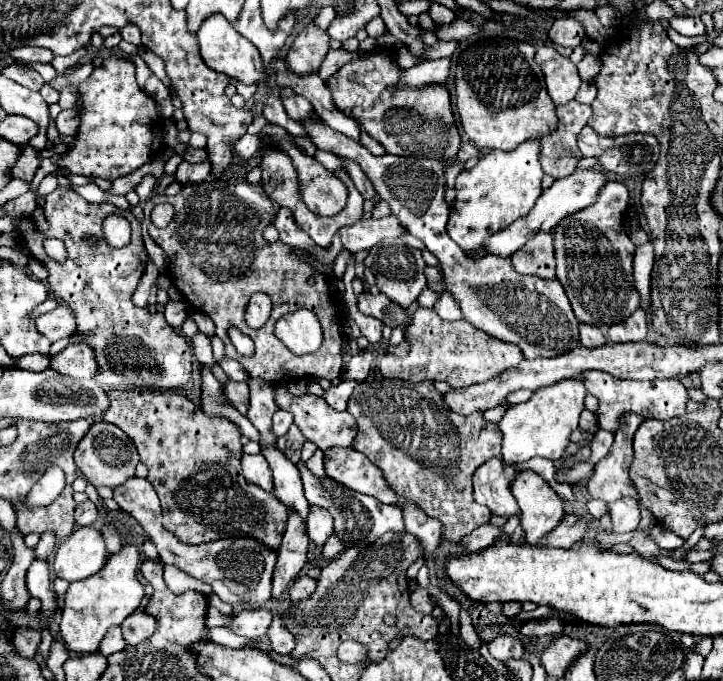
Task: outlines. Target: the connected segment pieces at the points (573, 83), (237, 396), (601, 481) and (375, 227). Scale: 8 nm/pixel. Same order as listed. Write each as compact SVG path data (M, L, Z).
M547 45L537 47L535 61L539 63L539 67L545 75L547 91L549 91L549 97L553 99L553 103L565 105L565 103L573 101L579 91L579 85L581 85L577 67L567 57L559 55L553 47L547 47Z
M233 379L223 381L223 395L225 395L227 405L231 405L241 415L245 415L245 409L249 407L249 387L247 387L247 383L235 383Z
M627 413L621 419L611 453L595 465L595 471L587 481L587 491L593 499L601 499L609 503L609 501L617 501L617 497L627 497L627 495L637 497L627 473L633 459L633 435L641 423L643 417L635 413Z
M389 215L383 219L359 219L353 225L345 225L339 229L339 235L343 239L343 249L351 253L359 253L363 249L371 249L377 245L377 241L399 237L403 233L401 225L397 225L397 217Z

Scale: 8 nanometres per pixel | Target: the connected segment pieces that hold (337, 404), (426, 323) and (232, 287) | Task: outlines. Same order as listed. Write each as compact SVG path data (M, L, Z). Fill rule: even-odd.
M343 381L339 385L331 385L329 389L325 389L323 393L323 399L337 411L343 411L345 405L347 405L347 399L349 395L353 393L353 387L357 385L357 381Z
M423 307L415 311L413 321L405 331L405 337L411 343L407 357L395 359L395 357L383 355L379 359L379 371L387 379L403 379L411 383L441 379L441 381L447 381L451 387L467 387L473 383L489 381L491 377L497 377L505 369L519 365L523 359L523 353L521 349L517 349L517 345L499 341L475 329L465 319L441 321L441 317L433 313L433 309L423 309Z
M231 173L223 179L189 185L189 191L183 189L177 197L157 195L155 199L149 199L147 205L155 205L153 201L169 201L177 207L177 215L173 217L171 225L165 229L149 227L149 235L153 233L153 241L167 253L169 277L181 291L183 299L213 319L215 335L223 339L227 357L239 361L239 365L249 375L263 377L273 383L279 381L283 375L315 375L329 381L339 377L343 339L343 321L339 315L335 315L339 299L337 295L333 295L331 285L327 285L327 277L323 273L317 273L307 263L291 257L289 245L269 245L263 239L263 231L279 211L279 205L271 205L259 183L249 185L243 173ZM309 277L315 277L313 285L309 285ZM257 291L263 291L271 297L273 311L269 321L261 329L251 329L247 327L243 313L249 297ZM297 309L313 311L323 327L321 347L303 357L293 355L273 335L277 319ZM229 327L237 327L253 339L253 357L241 357L235 351L235 345L227 335Z

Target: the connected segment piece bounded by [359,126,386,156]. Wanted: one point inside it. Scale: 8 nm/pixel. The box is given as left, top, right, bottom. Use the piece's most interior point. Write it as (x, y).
(374, 147)

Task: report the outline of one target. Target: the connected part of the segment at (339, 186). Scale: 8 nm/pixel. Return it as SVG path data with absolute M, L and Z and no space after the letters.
M283 139L277 143L277 147L293 159L299 177L299 193L307 207L319 215L337 215L337 211L341 211L347 203L345 184L319 161L305 155L289 141Z

